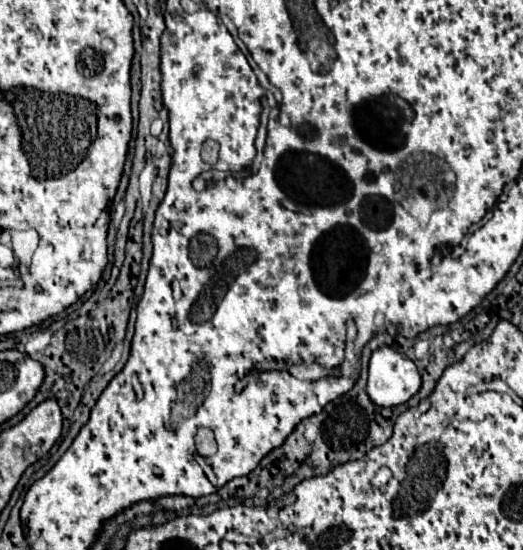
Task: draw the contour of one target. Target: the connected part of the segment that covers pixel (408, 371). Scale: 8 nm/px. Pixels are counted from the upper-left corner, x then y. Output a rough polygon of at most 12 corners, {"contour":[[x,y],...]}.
{"contour":[[388,345],[372,351],[368,397],[402,405],[420,391],[412,359]]}

